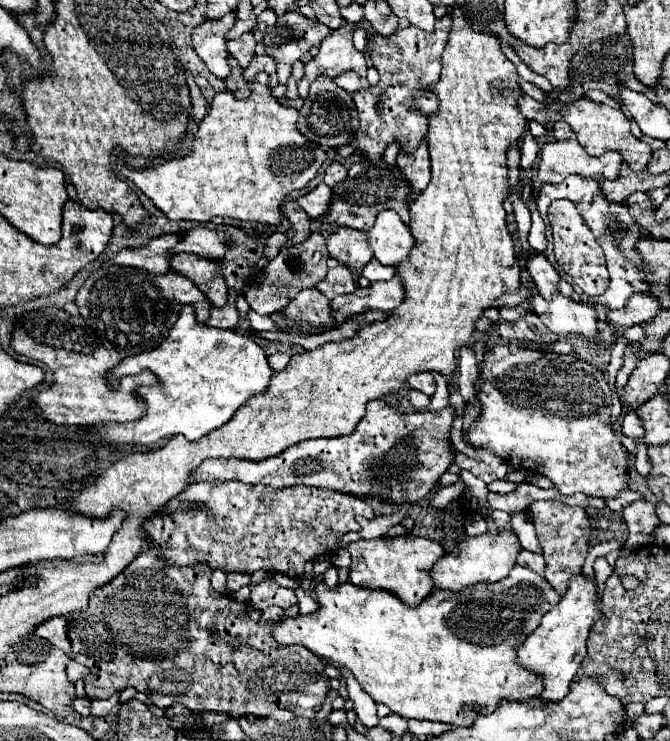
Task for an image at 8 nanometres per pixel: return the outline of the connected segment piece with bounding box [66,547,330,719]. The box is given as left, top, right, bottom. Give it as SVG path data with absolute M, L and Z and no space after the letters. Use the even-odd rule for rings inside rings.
M150 547L150 549L144 549L120 575L116 575L112 579L112 583L106 583L104 587L98 587L96 591L92 591L92 595L88 597L88 607L84 611L76 611L76 615L66 615L66 621L68 621L68 639L72 643L72 657L82 663L84 667L88 667L90 675L86 677L86 695L90 699L108 699L112 695L112 691L122 691L126 687L134 687L136 691L140 693L146 693L152 703L158 707L158 709L168 709L176 703L192 709L194 713L202 713L202 711L214 711L214 713L226 713L234 719L238 717L244 717L246 713L252 713L252 715L268 715L270 711L274 709L288 709L296 715L304 715L304 717L316 717L316 713L322 709L324 705L324 699L330 691L330 679L326 677L324 673L324 663L312 655L310 651L306 651L304 647L300 645L290 645L290 647L284 647L284 645L274 645L270 647L270 653L266 655L264 651L258 651L256 647L250 647L246 643L250 641L274 641L272 639L272 627L274 623L272 621L262 621L260 617L260 611L250 607L250 603L240 603L228 595L220 595L212 589L210 585L210 575L212 575L212 569L206 567L206 563L198 563L198 565L192 565L192 567L172 567L172 565L166 565L162 559L158 559L158 553L160 549L156 547Z

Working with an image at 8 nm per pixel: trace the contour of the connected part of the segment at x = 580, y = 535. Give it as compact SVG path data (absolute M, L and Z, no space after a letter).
M534 501L528 507L528 513L536 525L536 535L544 549L544 559L546 559L544 577L548 579L548 583L552 583L556 593L564 595L568 591L570 579L582 573L582 565L592 539L592 529L590 529L592 517L586 513L584 507L570 507L560 501Z

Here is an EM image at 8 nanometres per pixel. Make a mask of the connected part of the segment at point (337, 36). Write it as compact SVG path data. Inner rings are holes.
M346 23L320 43L318 55L304 65L304 77L310 83L316 81L318 75L332 79L344 71L356 71L358 75L366 77L366 61L364 55L352 45L352 31L354 25Z

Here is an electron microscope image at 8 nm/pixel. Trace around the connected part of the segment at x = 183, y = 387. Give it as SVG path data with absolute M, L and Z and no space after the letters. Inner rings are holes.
M192 305L180 309L178 321L160 347L124 357L112 371L106 371L106 381L110 387L118 387L122 377L140 375L142 371L150 371L158 379L154 387L136 389L136 395L148 405L146 415L132 423L96 423L86 429L86 433L80 433L80 437L100 445L152 445L174 435L198 441L228 423L244 401L270 385L274 375L264 349L256 345L252 337L198 323Z

